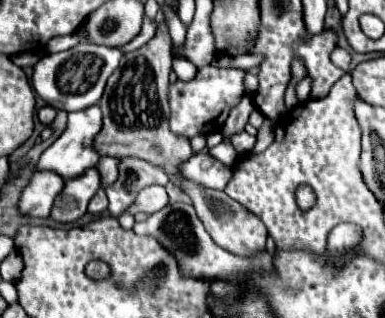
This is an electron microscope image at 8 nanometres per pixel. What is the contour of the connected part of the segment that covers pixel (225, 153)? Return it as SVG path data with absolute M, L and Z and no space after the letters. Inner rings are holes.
M218 144L218 146L214 146L214 148L210 150L210 154L212 154L216 160L222 160L224 166L232 166L232 164L236 162L236 156L238 156L238 152L234 150L232 144Z

